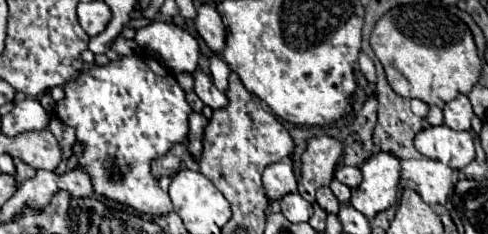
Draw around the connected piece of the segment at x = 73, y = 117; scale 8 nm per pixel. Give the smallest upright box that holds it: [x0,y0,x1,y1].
[56,55,192,215]

